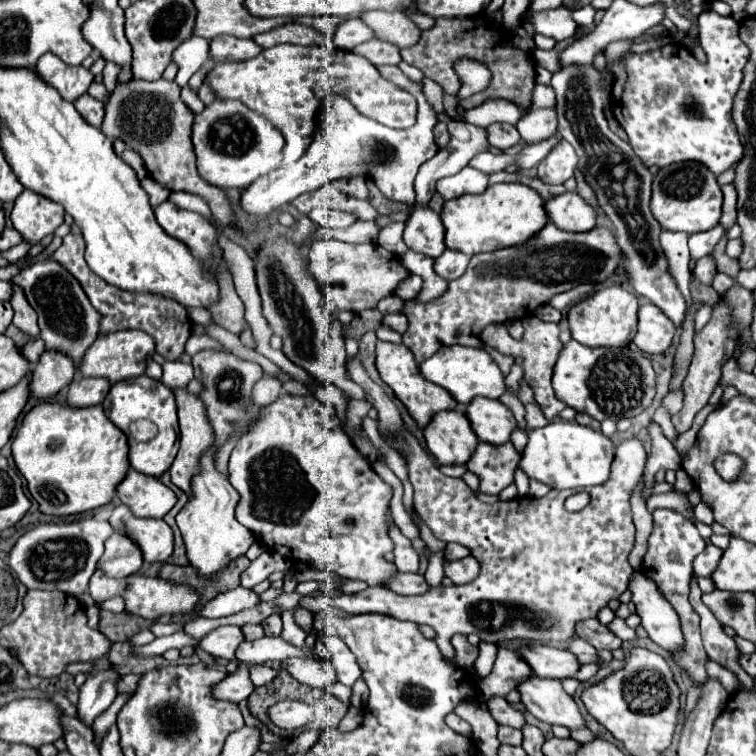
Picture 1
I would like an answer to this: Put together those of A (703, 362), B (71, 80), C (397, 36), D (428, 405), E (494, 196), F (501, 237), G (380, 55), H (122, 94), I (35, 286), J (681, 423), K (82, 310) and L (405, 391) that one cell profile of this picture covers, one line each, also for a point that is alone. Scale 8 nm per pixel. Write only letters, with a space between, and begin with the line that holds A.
A J
B
C
D L
E F
G
H
I K

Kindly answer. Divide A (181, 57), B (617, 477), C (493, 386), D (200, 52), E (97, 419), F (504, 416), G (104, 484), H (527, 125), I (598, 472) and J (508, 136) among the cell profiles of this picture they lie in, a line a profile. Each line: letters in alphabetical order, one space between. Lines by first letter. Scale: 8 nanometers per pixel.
A D
B
C
E G
F
H
I
J

